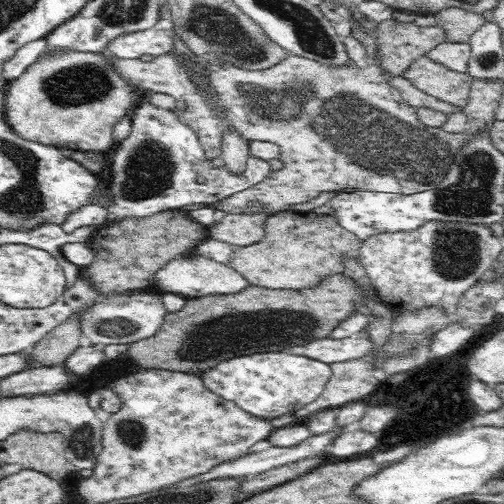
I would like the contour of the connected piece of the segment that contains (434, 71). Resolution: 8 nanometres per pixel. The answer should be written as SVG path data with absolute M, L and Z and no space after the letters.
M428 58L414 61L403 77L430 96L460 109L466 106L470 98L473 80L468 73L454 72L433 64Z

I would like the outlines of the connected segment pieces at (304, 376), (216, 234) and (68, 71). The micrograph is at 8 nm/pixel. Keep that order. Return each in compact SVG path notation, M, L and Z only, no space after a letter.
M278 352L256 353L220 361L214 368L199 374L202 383L219 398L234 401L242 410L259 419L292 415L314 402L332 376L329 364L304 355Z
M221 214L208 227L208 237L232 245L251 246L263 240L266 214Z
M66 51L61 55L44 54L18 78L8 82L4 94L4 119L20 139L62 147L73 151L104 153L112 146L112 126L124 114L131 114L138 103L137 88L122 81L100 53Z

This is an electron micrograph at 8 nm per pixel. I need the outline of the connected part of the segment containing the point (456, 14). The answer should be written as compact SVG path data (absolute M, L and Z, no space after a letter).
M446 8L436 12L436 24L444 29L444 41L448 43L466 43L470 35L484 23L482 14L464 11L459 8Z

